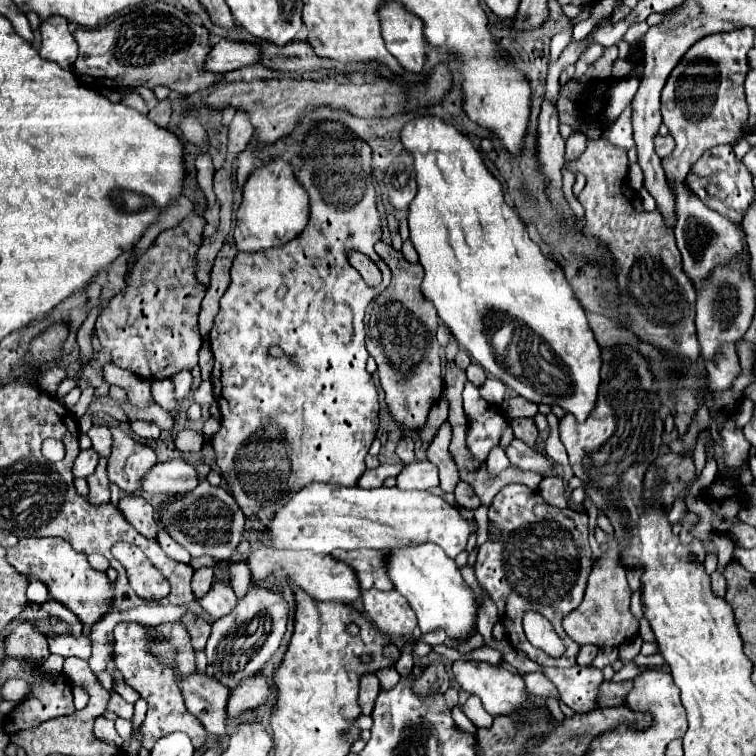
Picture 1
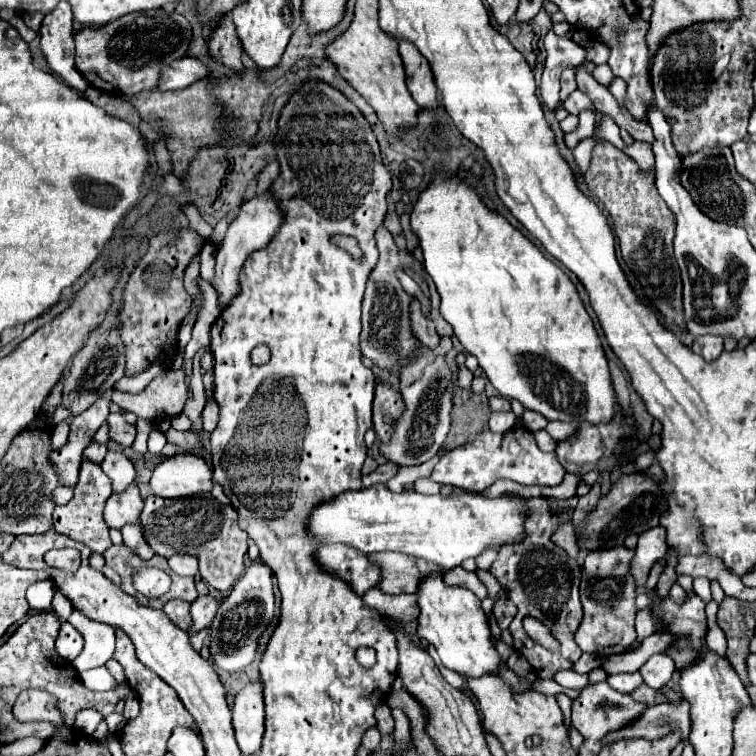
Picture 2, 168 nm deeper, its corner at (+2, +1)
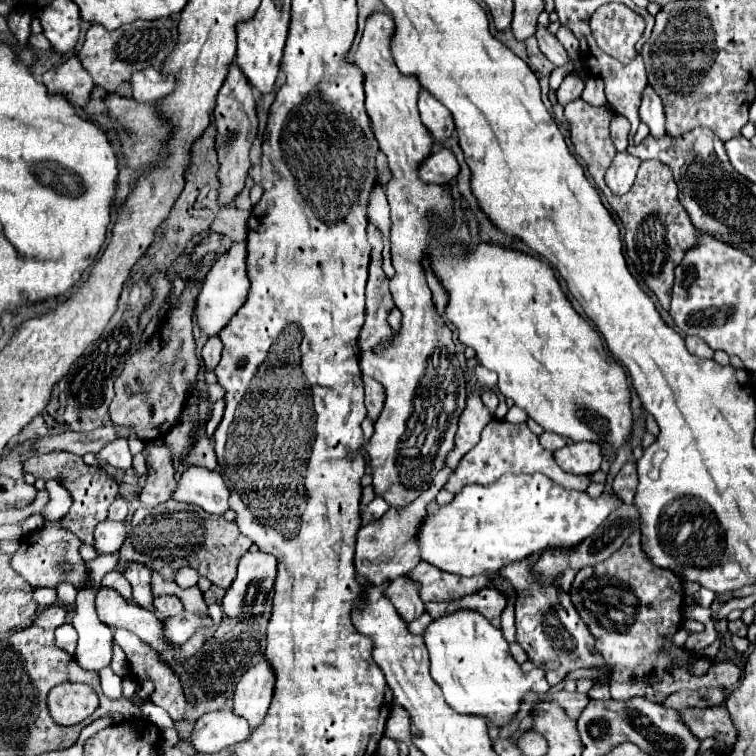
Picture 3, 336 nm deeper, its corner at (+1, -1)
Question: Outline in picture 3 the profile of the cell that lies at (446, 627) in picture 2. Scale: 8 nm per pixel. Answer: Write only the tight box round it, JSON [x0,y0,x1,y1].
[424,608,550,726]

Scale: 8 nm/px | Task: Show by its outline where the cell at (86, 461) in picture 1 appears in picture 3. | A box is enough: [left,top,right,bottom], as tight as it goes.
[100,438,132,468]

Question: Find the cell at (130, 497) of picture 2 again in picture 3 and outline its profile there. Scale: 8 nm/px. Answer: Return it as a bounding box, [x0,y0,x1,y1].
[94,520,128,554]

